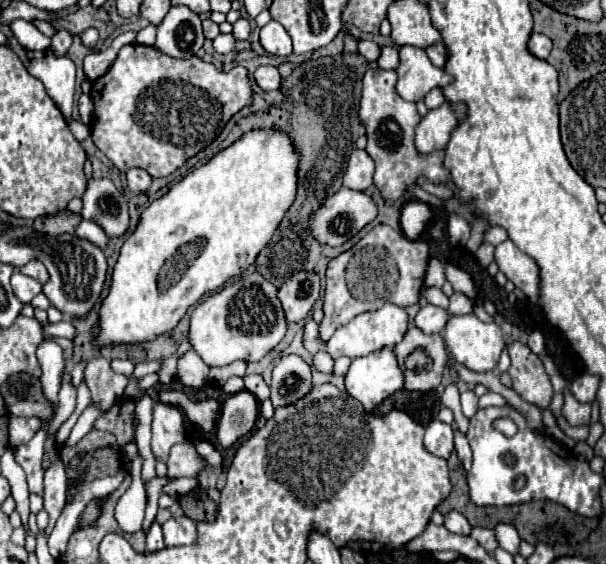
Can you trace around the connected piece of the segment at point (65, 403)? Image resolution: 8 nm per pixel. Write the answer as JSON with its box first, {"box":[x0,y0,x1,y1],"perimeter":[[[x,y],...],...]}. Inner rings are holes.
{"box":[48,371,76,437],"perimeter":[[[68,371],[62,373],[62,387],[58,393],[58,409],[56,409],[56,417],[52,419],[50,427],[48,427],[48,437],[52,437],[56,433],[56,429],[72,415],[76,407],[76,389],[72,385],[72,377]]]}

